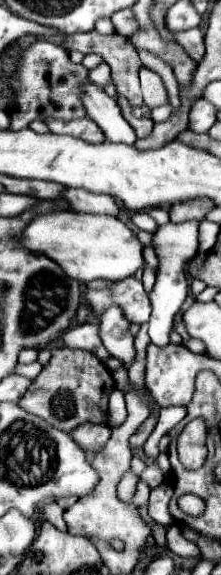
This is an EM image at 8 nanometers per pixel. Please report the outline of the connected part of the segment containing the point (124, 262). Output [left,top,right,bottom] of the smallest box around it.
[21,211,143,283]

